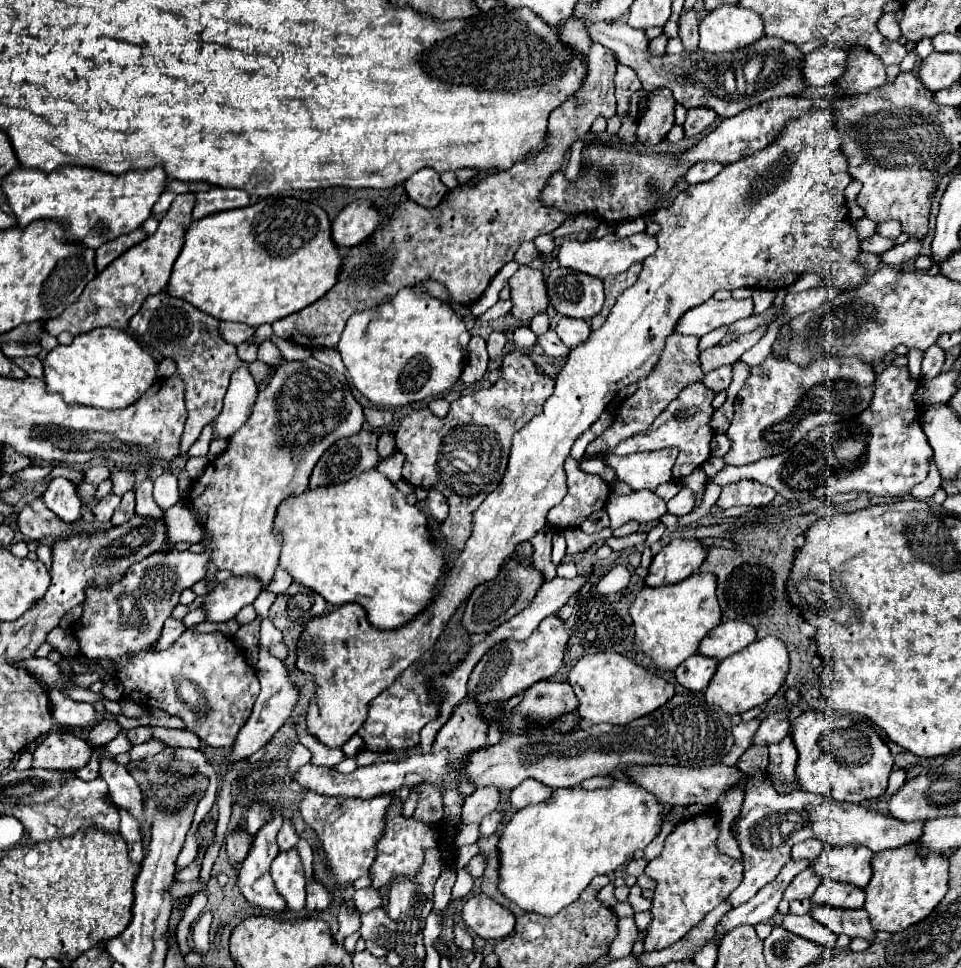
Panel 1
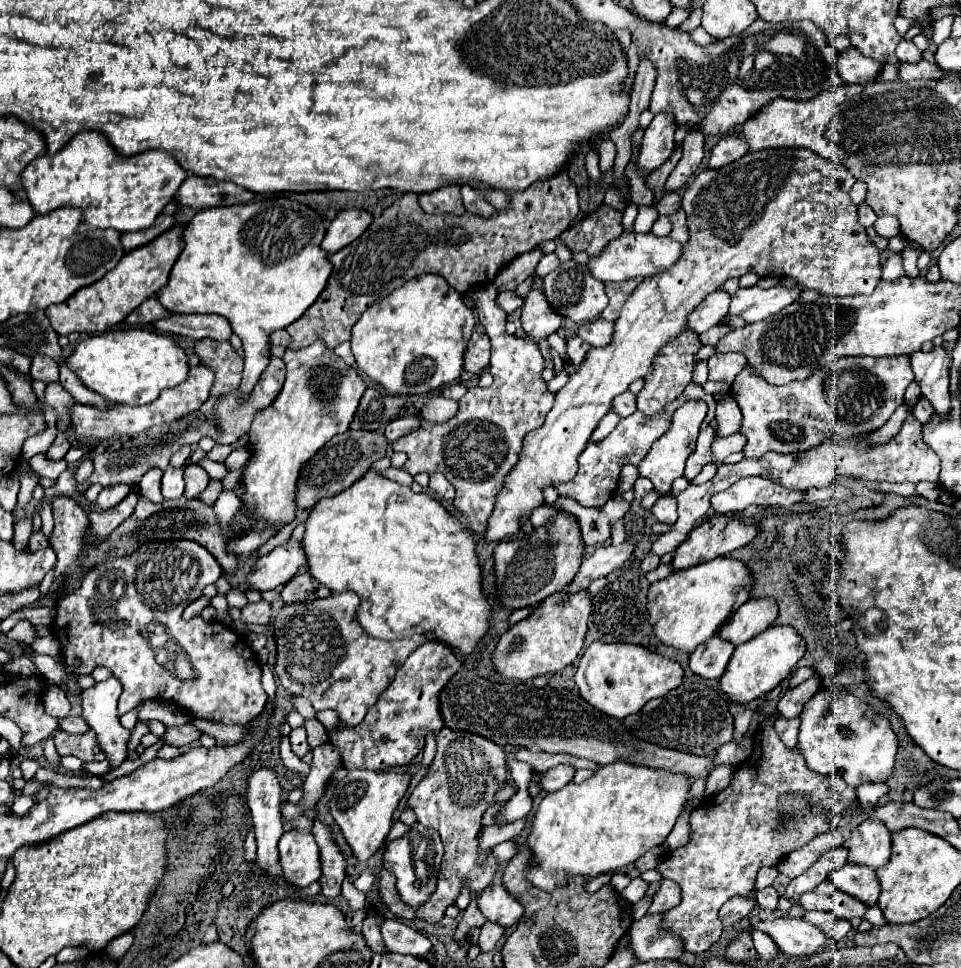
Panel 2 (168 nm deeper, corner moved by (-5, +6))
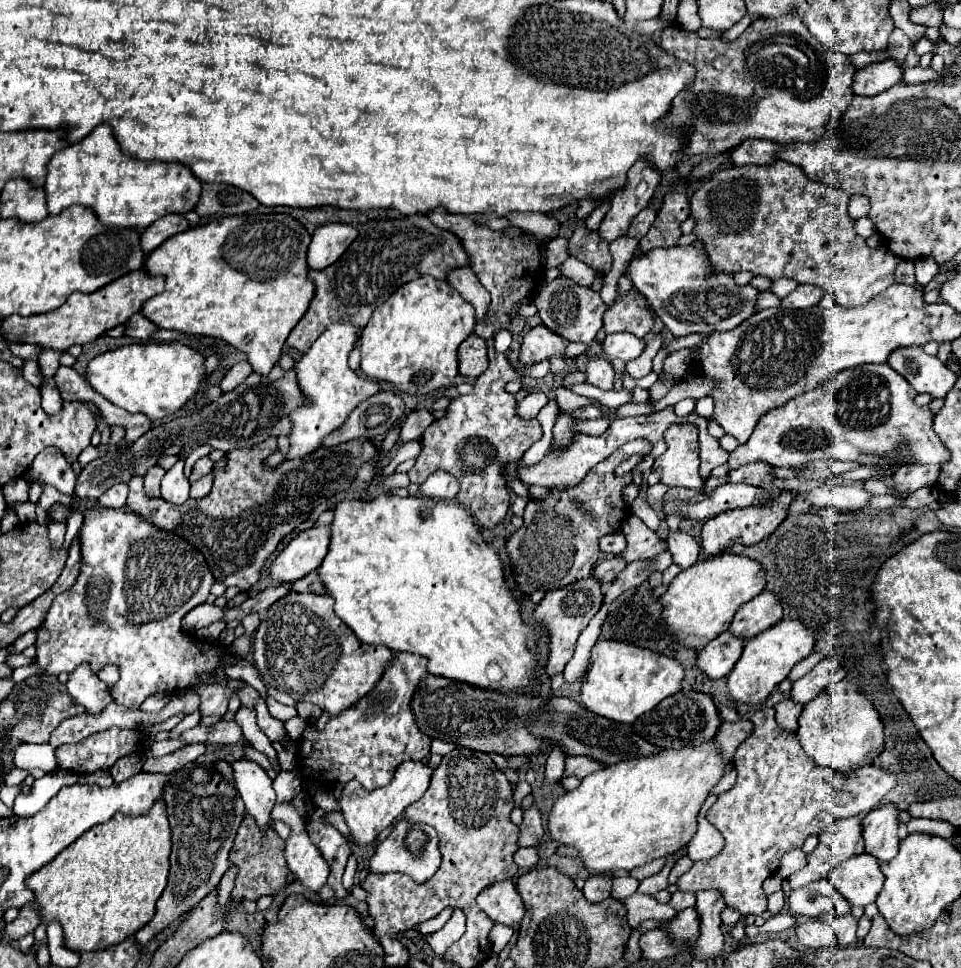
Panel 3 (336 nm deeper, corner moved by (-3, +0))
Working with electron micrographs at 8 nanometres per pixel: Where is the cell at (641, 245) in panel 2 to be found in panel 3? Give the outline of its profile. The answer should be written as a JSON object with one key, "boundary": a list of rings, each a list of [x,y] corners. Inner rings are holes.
{"boundary":[[[675,246],[671,250],[651,250],[629,262],[627,274],[633,286],[647,298],[655,314],[673,336],[729,332],[755,314],[759,290],[751,284],[737,286],[733,274],[717,272],[705,250],[695,246]]]}

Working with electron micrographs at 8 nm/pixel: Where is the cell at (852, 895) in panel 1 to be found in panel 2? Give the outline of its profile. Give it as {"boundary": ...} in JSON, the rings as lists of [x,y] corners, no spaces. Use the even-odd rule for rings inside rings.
{"boundary":[[[845,864],[837,872],[831,874],[831,880],[837,888],[847,892],[849,896],[861,900],[867,906],[875,906],[879,898],[879,882],[871,868],[861,868],[853,864]]]}

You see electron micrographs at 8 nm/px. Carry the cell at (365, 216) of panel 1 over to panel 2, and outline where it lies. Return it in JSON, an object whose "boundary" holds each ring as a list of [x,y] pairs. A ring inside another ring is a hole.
{"boundary":[[[349,208],[349,210],[341,210],[335,220],[329,224],[327,228],[327,236],[321,242],[321,246],[333,254],[341,248],[345,248],[347,244],[351,244],[353,240],[357,240],[367,226],[371,224],[373,216],[367,210],[361,208]]]}

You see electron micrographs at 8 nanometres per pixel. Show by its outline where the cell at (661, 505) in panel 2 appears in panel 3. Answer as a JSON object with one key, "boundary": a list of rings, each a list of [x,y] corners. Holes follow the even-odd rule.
{"boundary":[[[677,530],[677,532],[671,532],[667,536],[667,544],[669,544],[669,552],[673,556],[673,562],[677,566],[681,566],[683,570],[693,566],[699,560],[701,548],[693,536],[687,536],[685,532]]]}

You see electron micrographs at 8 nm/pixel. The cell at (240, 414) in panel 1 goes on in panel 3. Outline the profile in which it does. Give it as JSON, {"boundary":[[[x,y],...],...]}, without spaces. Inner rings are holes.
{"boundary":[[[249,214],[227,216],[175,234],[167,238],[163,246],[155,248],[145,260],[147,274],[165,278],[165,290],[147,300],[141,312],[157,328],[177,330],[191,336],[211,336],[231,344],[249,356],[249,364],[255,372],[267,376],[279,360],[289,332],[305,314],[311,294],[315,294],[311,280],[307,278],[309,270],[305,264],[309,240],[311,234],[303,228],[303,224],[287,214],[257,214],[251,218]]]}

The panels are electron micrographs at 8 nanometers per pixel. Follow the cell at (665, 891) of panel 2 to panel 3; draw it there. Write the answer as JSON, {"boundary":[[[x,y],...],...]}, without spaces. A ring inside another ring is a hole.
{"boundary":[[[675,892],[669,900],[669,906],[673,906],[677,912],[683,910],[683,908],[689,908],[689,906],[695,906],[695,894],[689,894],[689,892]]]}

